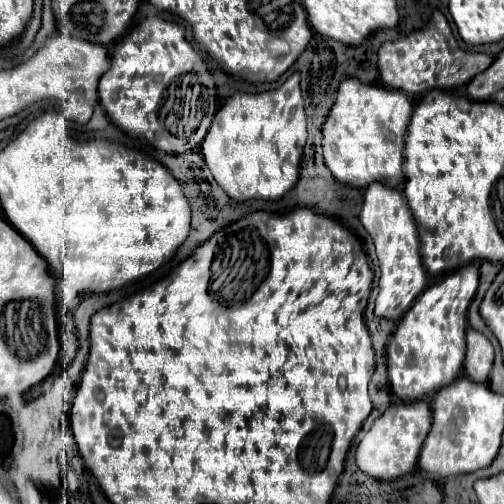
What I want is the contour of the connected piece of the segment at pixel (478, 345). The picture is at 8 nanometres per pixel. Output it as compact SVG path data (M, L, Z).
M472 327L466 331L466 359L464 359L464 373L472 377L472 381L486 383L494 361L494 347L488 337Z

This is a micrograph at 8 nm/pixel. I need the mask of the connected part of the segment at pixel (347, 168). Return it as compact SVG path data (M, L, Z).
M354 77L342 79L336 103L322 127L326 167L340 183L352 187L366 187L372 181L398 187L404 179L402 149L410 115L412 99L406 93L400 93L400 89L388 89L376 83L366 85Z

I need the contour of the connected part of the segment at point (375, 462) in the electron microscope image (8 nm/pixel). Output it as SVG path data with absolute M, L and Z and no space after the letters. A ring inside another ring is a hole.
M412 401L412 403L396 403L390 405L382 417L378 417L370 431L362 437L356 449L356 463L366 473L378 481L392 481L408 471L412 471L418 463L418 453L422 449L424 437L428 435L432 423L432 409L428 401Z

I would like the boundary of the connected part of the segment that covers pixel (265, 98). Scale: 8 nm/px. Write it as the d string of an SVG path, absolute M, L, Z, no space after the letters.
M296 71L278 89L228 97L202 141L202 155L230 199L276 201L298 181L304 143L306 115L300 95L300 73Z

